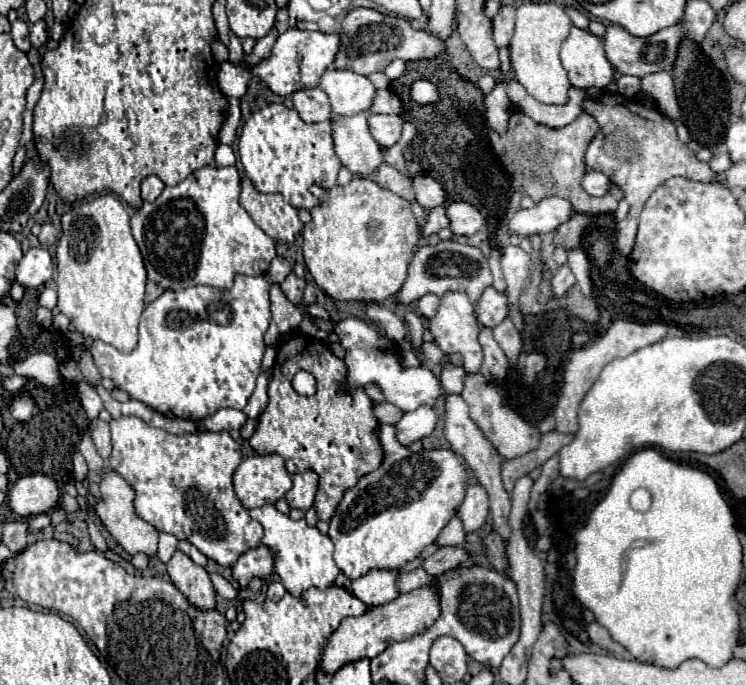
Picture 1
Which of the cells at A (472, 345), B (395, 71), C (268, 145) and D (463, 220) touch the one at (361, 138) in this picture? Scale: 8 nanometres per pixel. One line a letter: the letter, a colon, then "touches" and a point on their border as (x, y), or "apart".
A: apart
B: apart
C: touches (333, 144)
D: apart

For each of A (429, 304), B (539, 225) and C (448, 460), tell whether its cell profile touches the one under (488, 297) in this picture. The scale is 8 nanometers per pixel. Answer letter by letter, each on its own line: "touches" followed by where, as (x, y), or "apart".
A: apart
B: apart
C: apart

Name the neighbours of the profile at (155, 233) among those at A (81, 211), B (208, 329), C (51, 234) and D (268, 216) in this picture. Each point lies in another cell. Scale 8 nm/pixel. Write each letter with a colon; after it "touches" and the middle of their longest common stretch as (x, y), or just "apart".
A: touches (138, 246)
B: touches (216, 286)
C: apart
D: touches (252, 218)

